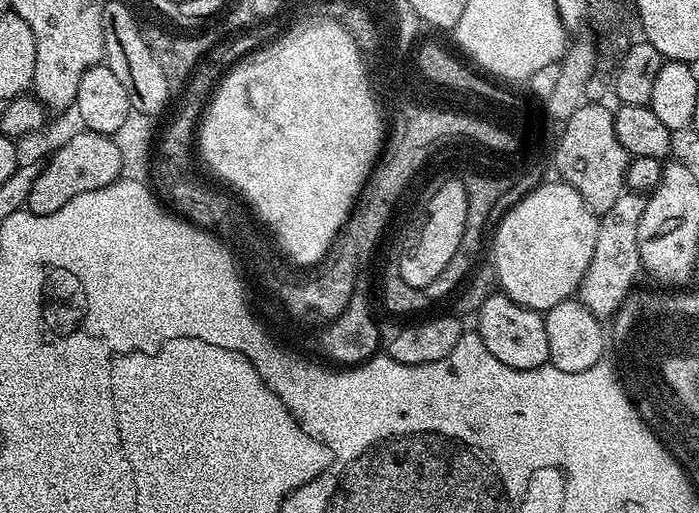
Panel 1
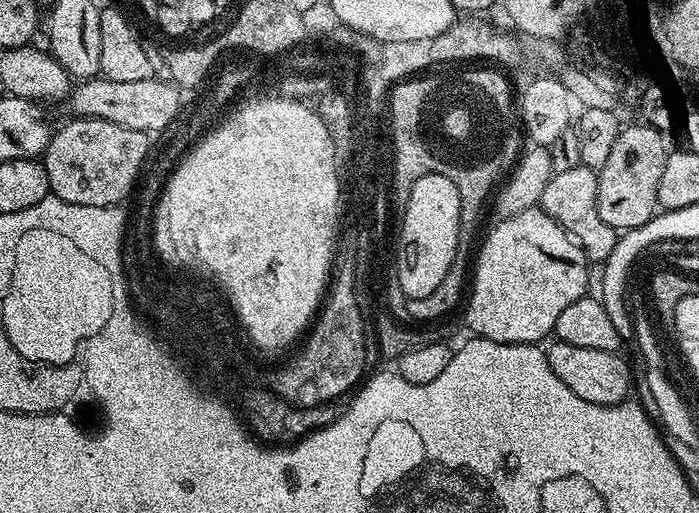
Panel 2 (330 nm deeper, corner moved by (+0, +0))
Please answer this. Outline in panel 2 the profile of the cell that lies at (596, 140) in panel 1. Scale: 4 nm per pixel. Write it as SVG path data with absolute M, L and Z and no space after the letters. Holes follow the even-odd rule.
M581 162L576 168L555 173L541 196L539 207L550 218L554 218L568 232L568 235L584 249L584 255L592 262L607 260L618 239L617 229L603 220L599 212L601 177L597 169Z

